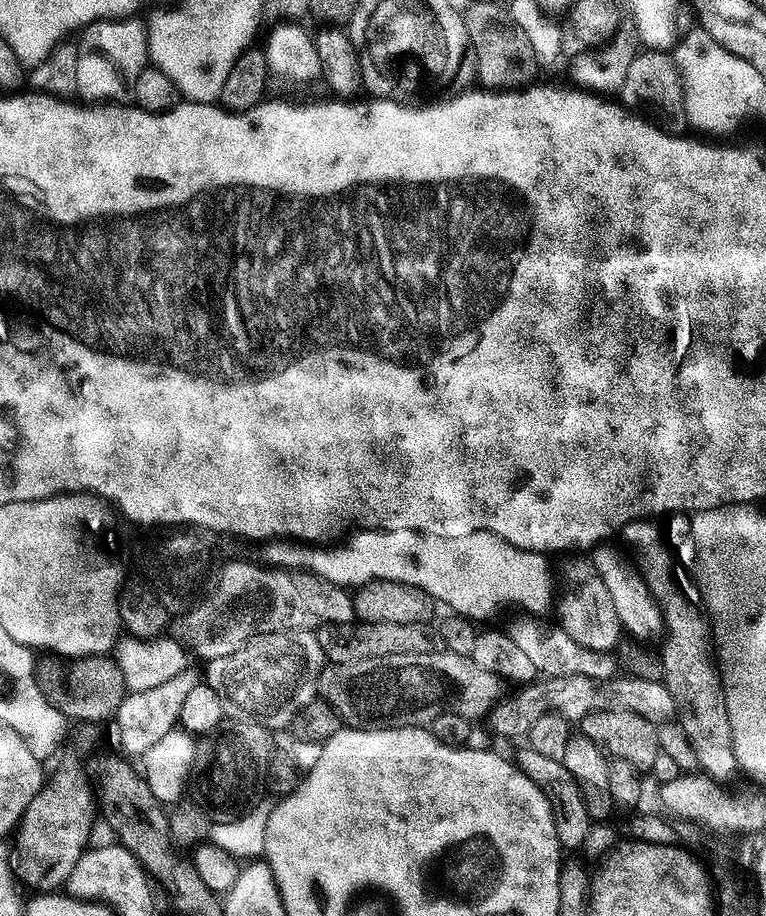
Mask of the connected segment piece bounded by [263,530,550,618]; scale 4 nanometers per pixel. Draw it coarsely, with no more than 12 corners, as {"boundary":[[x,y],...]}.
{"boundary":[[493,532],[268,542],[337,586],[397,580],[457,616],[549,611],[545,557]]}

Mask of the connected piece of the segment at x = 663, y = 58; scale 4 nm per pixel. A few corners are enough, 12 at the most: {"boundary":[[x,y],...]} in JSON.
{"boundary":[[637,51],[618,100],[664,132],[689,131],[667,51]]}

